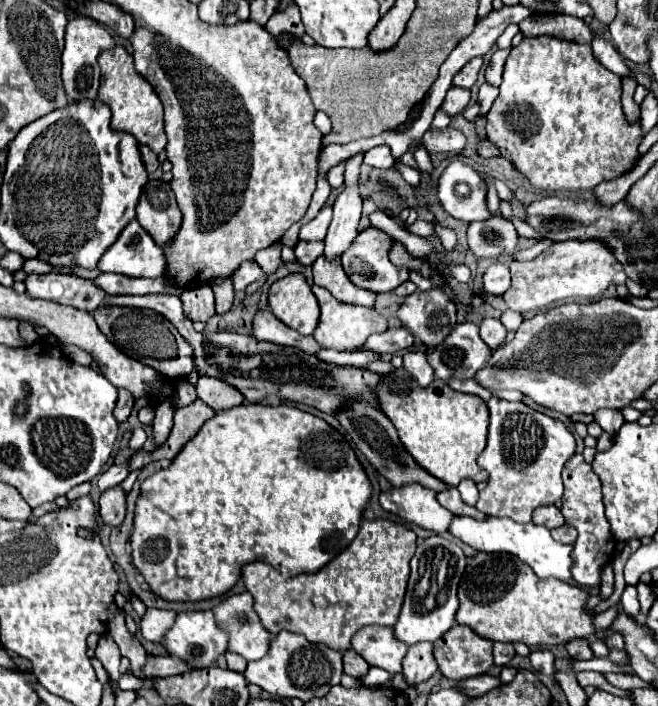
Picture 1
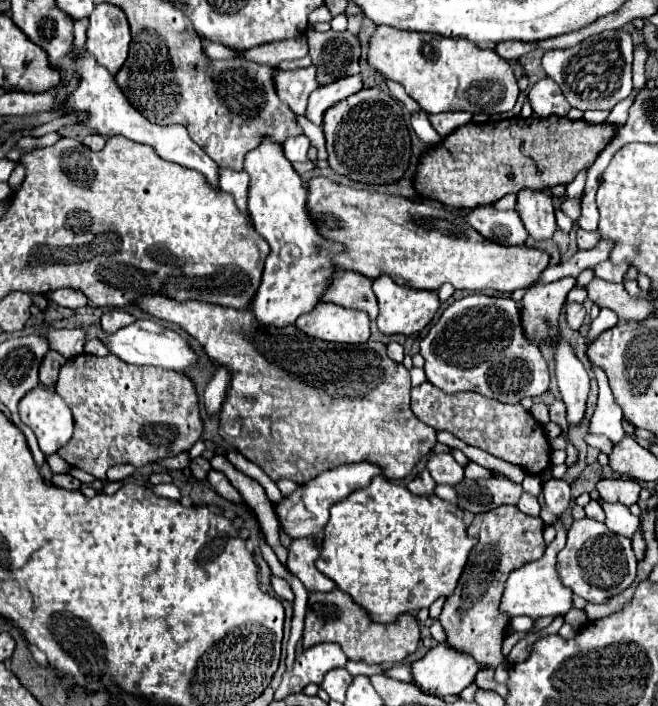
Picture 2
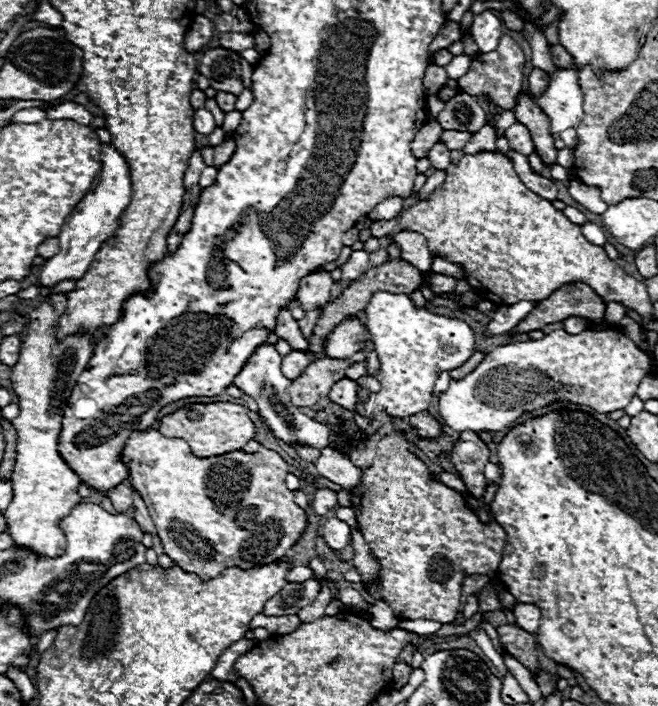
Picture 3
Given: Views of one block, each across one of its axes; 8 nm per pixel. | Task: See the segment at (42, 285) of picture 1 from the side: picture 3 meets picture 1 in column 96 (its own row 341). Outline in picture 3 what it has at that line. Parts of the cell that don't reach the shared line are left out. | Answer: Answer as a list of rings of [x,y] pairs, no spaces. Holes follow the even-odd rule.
[[[290,308],[280,310],[278,322],[276,322],[276,334],[278,338],[284,338],[292,346],[292,350],[304,350],[308,352],[308,356],[312,356],[308,350],[308,340],[302,336],[298,322],[290,316]]]

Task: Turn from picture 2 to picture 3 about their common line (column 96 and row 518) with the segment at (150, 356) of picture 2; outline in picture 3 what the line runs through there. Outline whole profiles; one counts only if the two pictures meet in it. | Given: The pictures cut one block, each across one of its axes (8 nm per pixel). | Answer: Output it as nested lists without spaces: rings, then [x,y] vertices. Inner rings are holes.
[[[334,516],[324,524],[322,536],[324,536],[326,544],[332,550],[342,550],[342,548],[346,548],[350,544],[350,528],[348,528],[348,524],[344,524],[342,520],[338,520]]]

